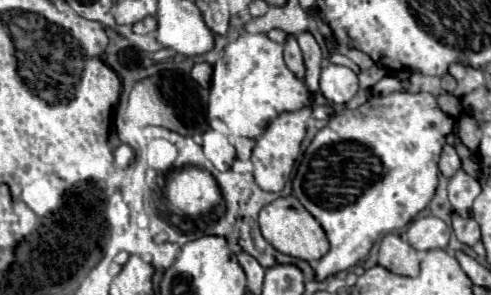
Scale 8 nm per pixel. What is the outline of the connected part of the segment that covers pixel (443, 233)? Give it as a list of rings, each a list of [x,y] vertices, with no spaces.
[[[422,216],[408,226],[406,236],[416,250],[424,252],[434,248],[446,248],[450,240],[450,228],[436,216]]]

